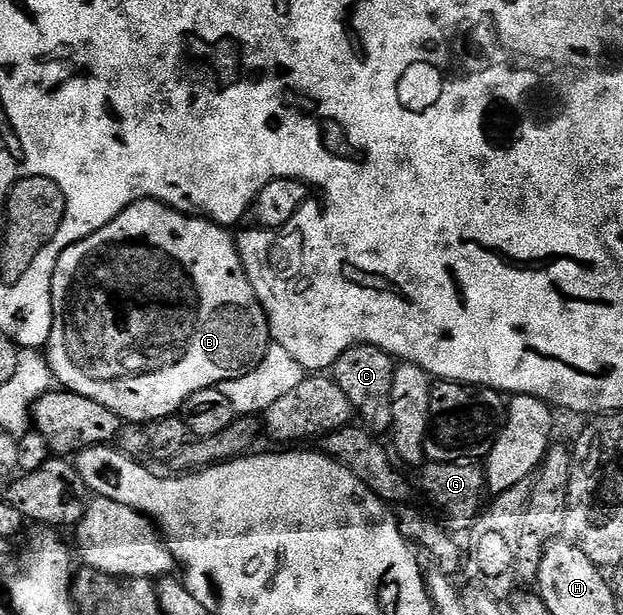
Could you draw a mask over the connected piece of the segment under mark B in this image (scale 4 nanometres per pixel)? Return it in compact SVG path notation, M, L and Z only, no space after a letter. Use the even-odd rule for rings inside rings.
M137 200L111 222L107 222L107 226L63 250L53 275L53 329L47 345L47 359L54 381L66 392L83 394L83 398L91 398L91 402L107 406L107 410L111 410L123 422L148 425L180 413L185 400L195 394L195 390L224 386L229 379L238 379L257 367L271 345L269 316L247 278L247 270L237 253L234 233L229 232L232 231L228 227L188 212L178 212L159 200Z

